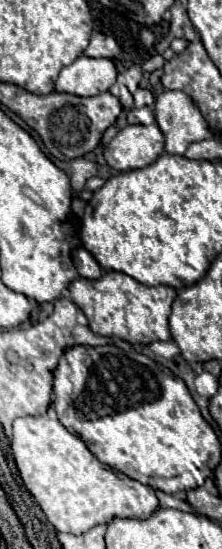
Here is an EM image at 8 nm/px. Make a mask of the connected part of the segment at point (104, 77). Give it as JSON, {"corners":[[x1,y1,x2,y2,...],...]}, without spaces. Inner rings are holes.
{"corners":[[80,55,72,65,60,71,56,91,92,97,108,91,116,81,116,73,118,71,112,59,94,59,88,55]]}

